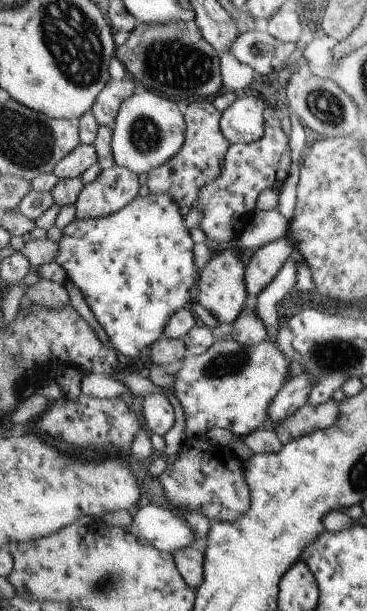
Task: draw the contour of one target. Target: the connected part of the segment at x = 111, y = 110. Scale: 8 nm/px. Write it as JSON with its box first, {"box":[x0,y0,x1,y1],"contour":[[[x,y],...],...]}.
{"box":[92,75,140,129],"contour":[[[132,75],[121,80],[111,80],[92,109],[102,126],[107,125],[116,129],[124,102],[137,92],[139,86],[140,84]]]}

